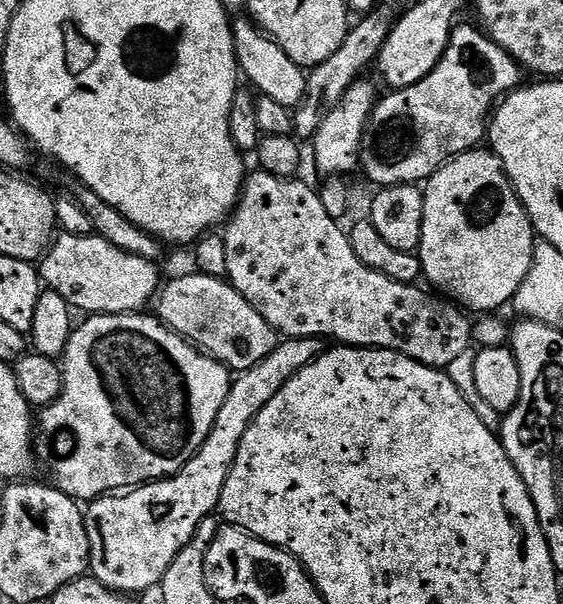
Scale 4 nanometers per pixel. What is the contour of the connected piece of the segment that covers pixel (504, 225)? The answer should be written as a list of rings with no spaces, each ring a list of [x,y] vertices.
[[[488,148],[468,149],[435,171],[435,175],[424,182],[423,192],[425,202],[419,256],[424,280],[429,280],[434,290],[442,289],[437,291],[450,302],[483,313],[479,315],[492,314],[492,309],[500,305],[508,306],[515,291],[519,291],[519,283],[523,283],[527,271],[531,271],[535,230],[501,161]]]

